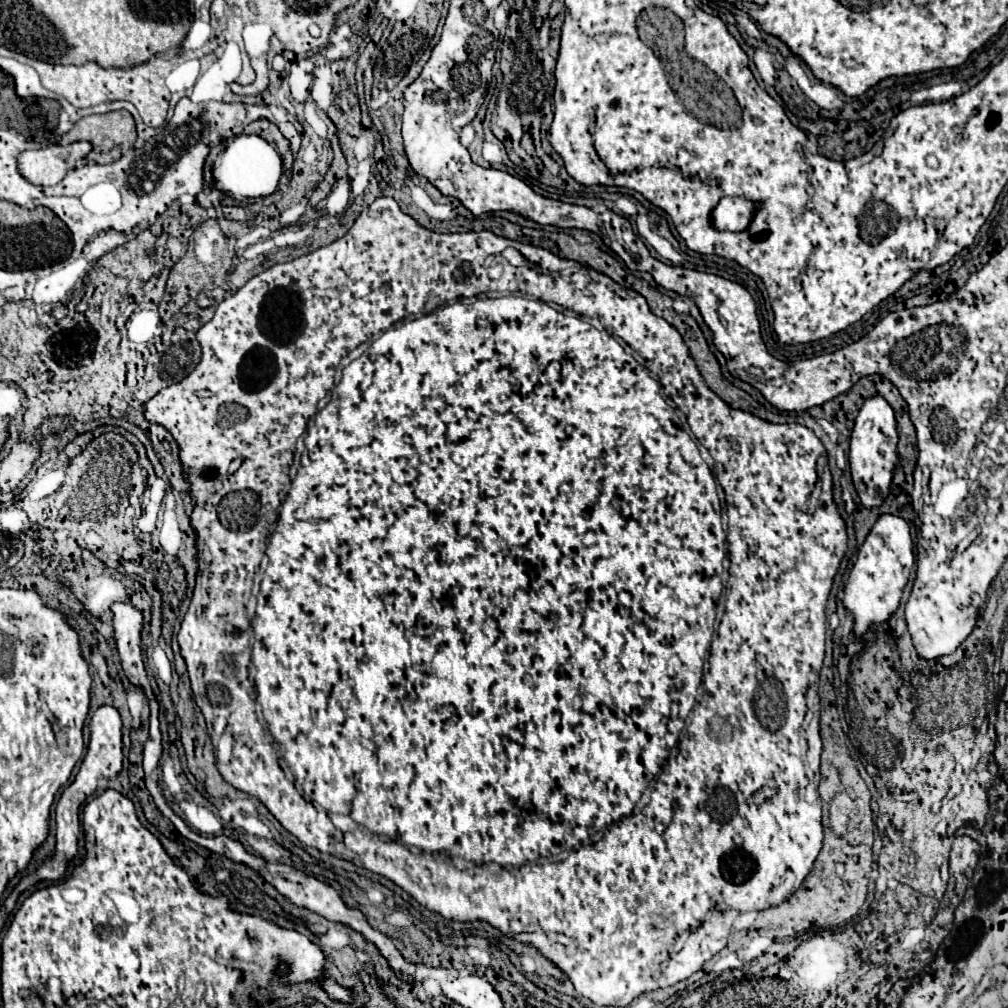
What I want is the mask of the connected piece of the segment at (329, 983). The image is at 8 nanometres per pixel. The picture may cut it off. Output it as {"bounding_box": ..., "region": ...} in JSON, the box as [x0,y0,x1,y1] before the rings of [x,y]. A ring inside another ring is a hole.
{"bounding_box":[320,980,352,1002],"region":[[[326,980],[326,982],[320,982],[324,990],[328,990],[328,994],[340,1002],[350,1002],[350,996],[352,996],[352,990],[346,990],[342,986],[338,986],[334,980]]]}

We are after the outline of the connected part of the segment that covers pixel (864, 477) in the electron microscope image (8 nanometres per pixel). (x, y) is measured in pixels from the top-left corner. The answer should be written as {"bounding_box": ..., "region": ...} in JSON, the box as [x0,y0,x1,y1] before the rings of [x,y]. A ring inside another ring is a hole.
{"bounding_box":[849,396,898,509],"region":[[[882,396],[866,400],[856,416],[856,424],[850,436],[849,466],[854,488],[868,509],[879,507],[891,492],[893,468],[898,462],[896,444],[896,418],[890,404]]]}

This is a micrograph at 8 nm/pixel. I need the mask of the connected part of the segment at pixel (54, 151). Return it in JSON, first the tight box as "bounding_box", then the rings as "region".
{"bounding_box":[20,142,90,186],"region":[[[78,142],[76,150],[74,146],[54,144],[42,150],[24,152],[24,156],[20,156],[20,174],[32,184],[54,186],[62,182],[64,176],[76,168],[76,162],[82,160],[90,150],[90,142]]]}

